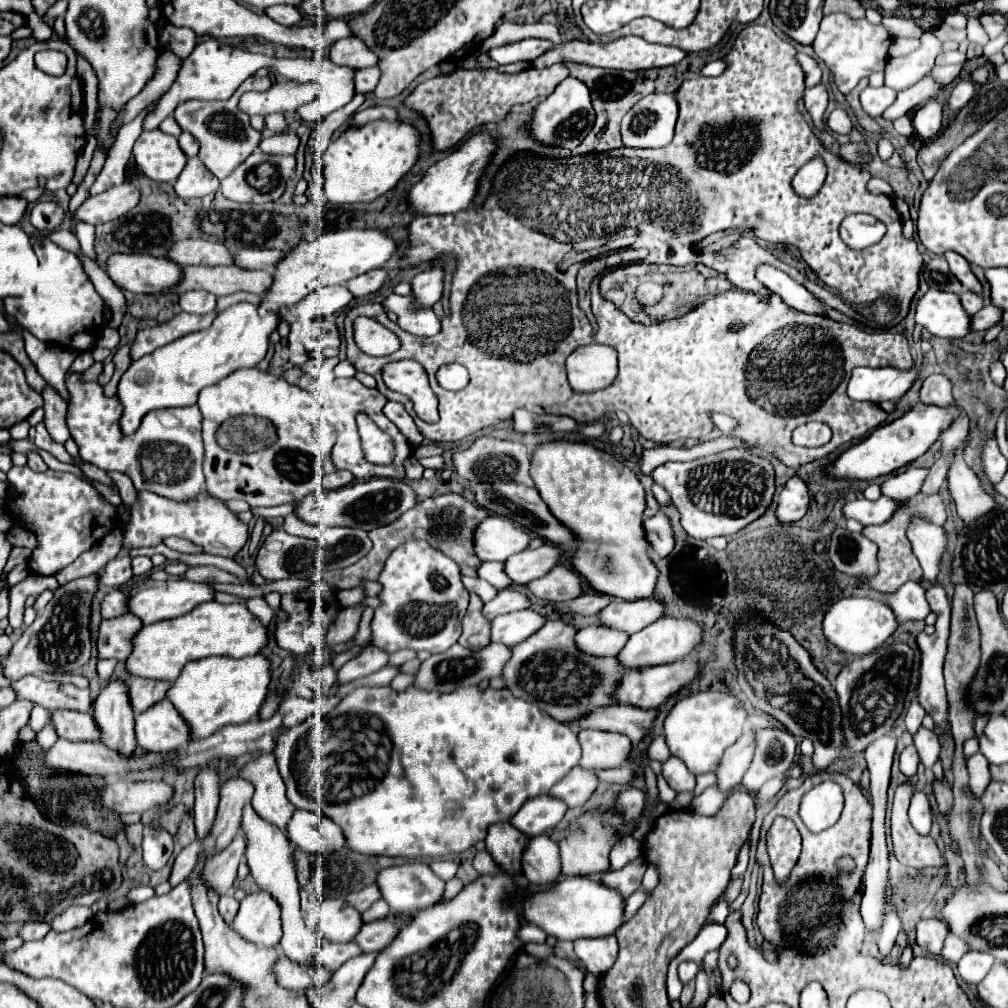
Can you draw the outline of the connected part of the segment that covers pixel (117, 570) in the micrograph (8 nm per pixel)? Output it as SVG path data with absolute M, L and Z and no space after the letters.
M116 556L112 558L100 572L98 572L98 580L106 586L118 588L122 584L126 584L132 578L132 568L130 568L130 556Z

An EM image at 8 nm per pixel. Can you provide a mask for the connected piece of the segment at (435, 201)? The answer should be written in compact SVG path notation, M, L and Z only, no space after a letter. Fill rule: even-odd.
M476 134L468 142L464 142L454 154L444 160L438 160L428 172L422 176L418 184L414 184L408 192L408 208L416 212L416 216L434 216L434 214L452 214L466 210L476 194L478 178L494 154L494 140L488 134Z

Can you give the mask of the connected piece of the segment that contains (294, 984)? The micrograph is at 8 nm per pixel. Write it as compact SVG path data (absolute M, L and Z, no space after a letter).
M280 956L280 964L276 964L276 976L282 986L292 990L308 990L312 984L326 984L330 980L330 974L326 970L310 970L306 966L290 962L286 956Z

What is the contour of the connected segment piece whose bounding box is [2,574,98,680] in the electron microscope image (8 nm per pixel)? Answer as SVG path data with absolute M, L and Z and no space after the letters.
M96 574L78 578L60 586L54 592L54 598L46 604L42 614L22 632L20 640L14 642L8 658L2 662L2 674L8 680L18 680L26 674L40 674L40 672L58 672L68 674L80 670L90 658L90 634L88 634L88 620L90 620L90 600L96 592Z

